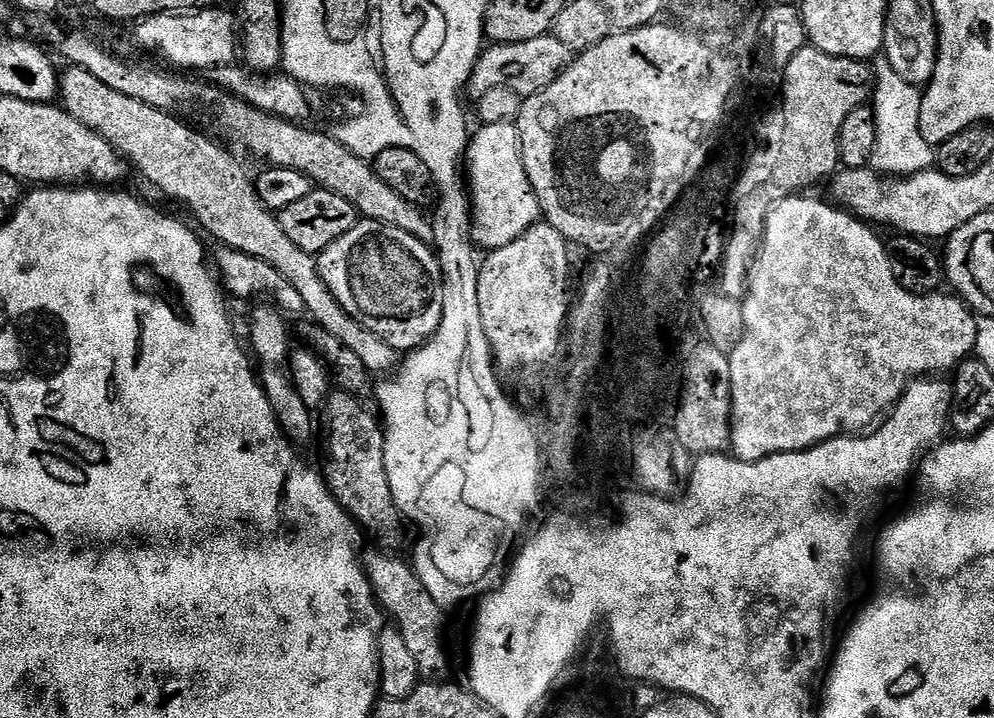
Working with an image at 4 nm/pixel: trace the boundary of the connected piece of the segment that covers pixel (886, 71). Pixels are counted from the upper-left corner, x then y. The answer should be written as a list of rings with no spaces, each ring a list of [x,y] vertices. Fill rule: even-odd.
[[[880,58],[875,61],[874,91],[870,97],[870,107],[878,122],[878,142],[872,155],[872,164],[877,172],[892,178],[907,178],[916,172],[929,171],[935,165],[933,145],[928,144],[920,133],[921,95],[921,89],[917,85],[894,74],[887,60]]]

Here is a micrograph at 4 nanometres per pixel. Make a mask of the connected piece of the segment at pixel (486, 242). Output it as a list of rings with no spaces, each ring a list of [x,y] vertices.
[[[485,124],[471,133],[466,153],[466,183],[472,198],[472,239],[481,249],[510,246],[541,219],[540,203],[530,186],[515,124]]]

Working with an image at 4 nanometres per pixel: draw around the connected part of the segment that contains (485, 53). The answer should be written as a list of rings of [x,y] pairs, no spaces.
[[[555,34],[530,38],[530,42],[517,44],[492,44],[485,47],[476,59],[472,68],[472,76],[466,85],[467,95],[472,95],[473,101],[480,100],[482,94],[495,88],[510,86],[521,98],[527,98],[546,90],[566,71],[574,59],[574,54],[566,42],[562,42]]]

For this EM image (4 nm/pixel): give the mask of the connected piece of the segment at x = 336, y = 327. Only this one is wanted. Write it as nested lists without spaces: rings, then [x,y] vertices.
[[[71,66],[65,69],[60,76],[58,93],[58,100],[62,107],[74,118],[78,118],[82,126],[90,126],[90,130],[102,134],[102,138],[106,138],[106,142],[110,142],[116,152],[128,160],[135,171],[137,168],[162,195],[185,204],[200,219],[199,227],[205,233],[208,231],[217,240],[215,242],[217,245],[233,248],[242,254],[250,254],[274,266],[274,270],[278,270],[278,274],[282,274],[282,278],[286,278],[286,282],[290,282],[290,286],[294,286],[302,294],[304,312],[312,315],[311,319],[315,323],[330,334],[334,334],[334,338],[339,338],[349,350],[354,350],[354,355],[364,363],[366,370],[374,374],[388,371],[391,373],[401,363],[401,353],[397,352],[394,346],[390,346],[390,342],[378,338],[374,330],[366,330],[366,326],[362,326],[354,318],[350,318],[346,310],[342,310],[338,298],[330,294],[330,286],[322,282],[317,257],[294,246],[294,241],[286,234],[286,230],[282,230],[277,213],[270,211],[256,197],[253,177],[251,175],[248,177],[247,170],[227,152],[229,149],[223,143],[215,144],[210,137],[195,132],[190,125],[183,124],[184,120],[179,115],[163,112],[154,106],[146,106],[146,102],[138,102],[138,98],[126,98],[126,94],[118,94],[118,90],[110,90],[110,86],[98,82],[98,78],[94,78],[94,74],[86,70]]]

